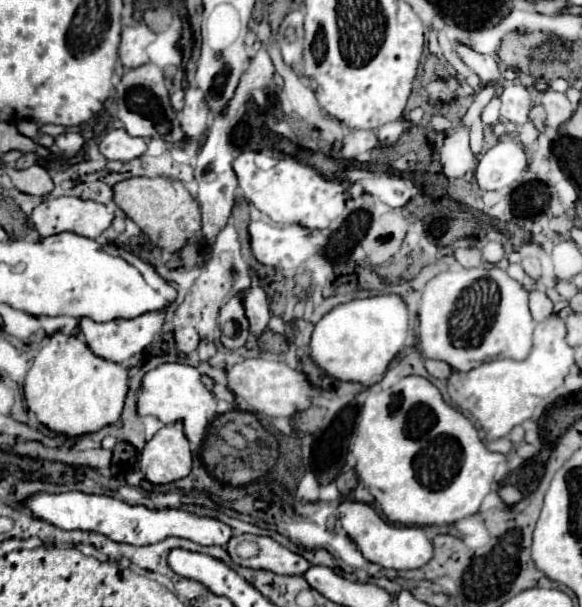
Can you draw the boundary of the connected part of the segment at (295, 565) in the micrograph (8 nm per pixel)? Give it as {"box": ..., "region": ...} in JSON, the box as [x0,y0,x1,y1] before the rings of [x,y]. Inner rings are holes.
{"box":[226,534,308,574],"region":[[[240,534],[240,536],[232,536],[230,542],[226,544],[226,550],[232,558],[232,562],[240,564],[240,566],[250,566],[250,568],[260,568],[260,570],[270,570],[274,574],[304,574],[308,570],[308,562],[300,556],[294,554],[292,550],[280,546],[278,542],[274,542],[268,536],[254,536],[254,534]],[[238,542],[256,542],[260,552],[248,560],[242,560],[234,554],[234,548]]]}

